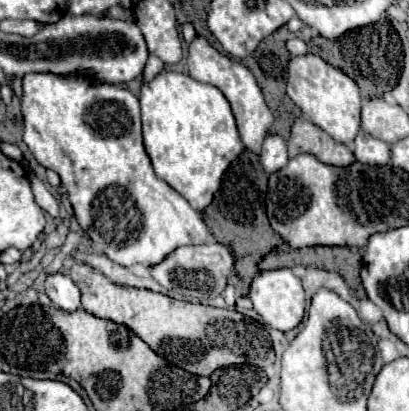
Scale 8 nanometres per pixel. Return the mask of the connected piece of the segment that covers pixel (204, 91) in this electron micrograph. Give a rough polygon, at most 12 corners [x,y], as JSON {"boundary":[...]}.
{"boundary":[[190,75],[142,85],[154,173],[204,211],[244,149],[228,99]]}

